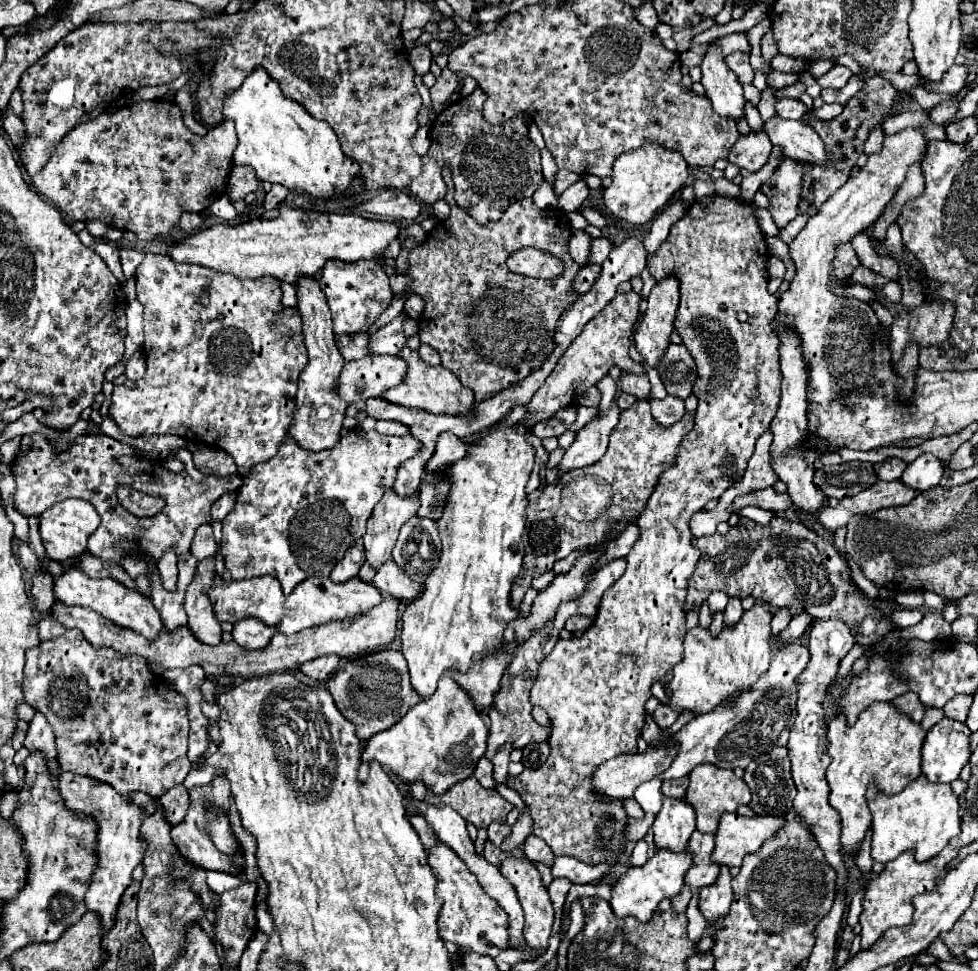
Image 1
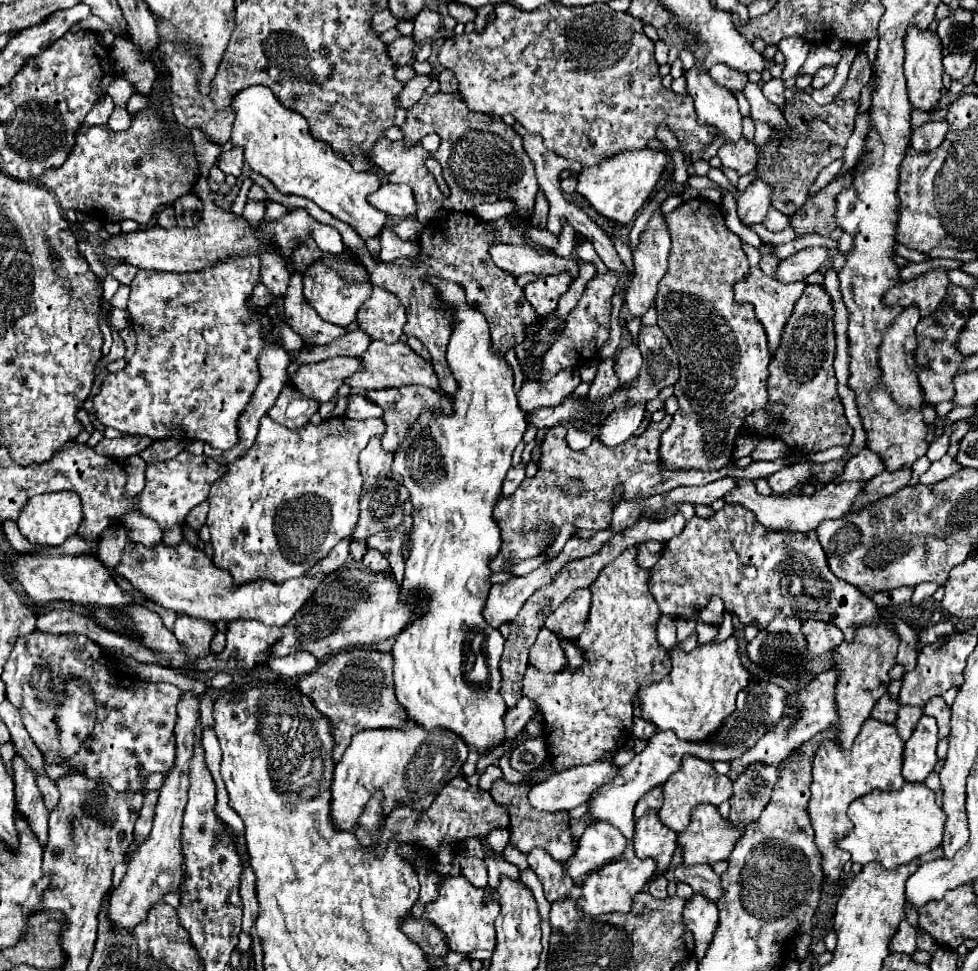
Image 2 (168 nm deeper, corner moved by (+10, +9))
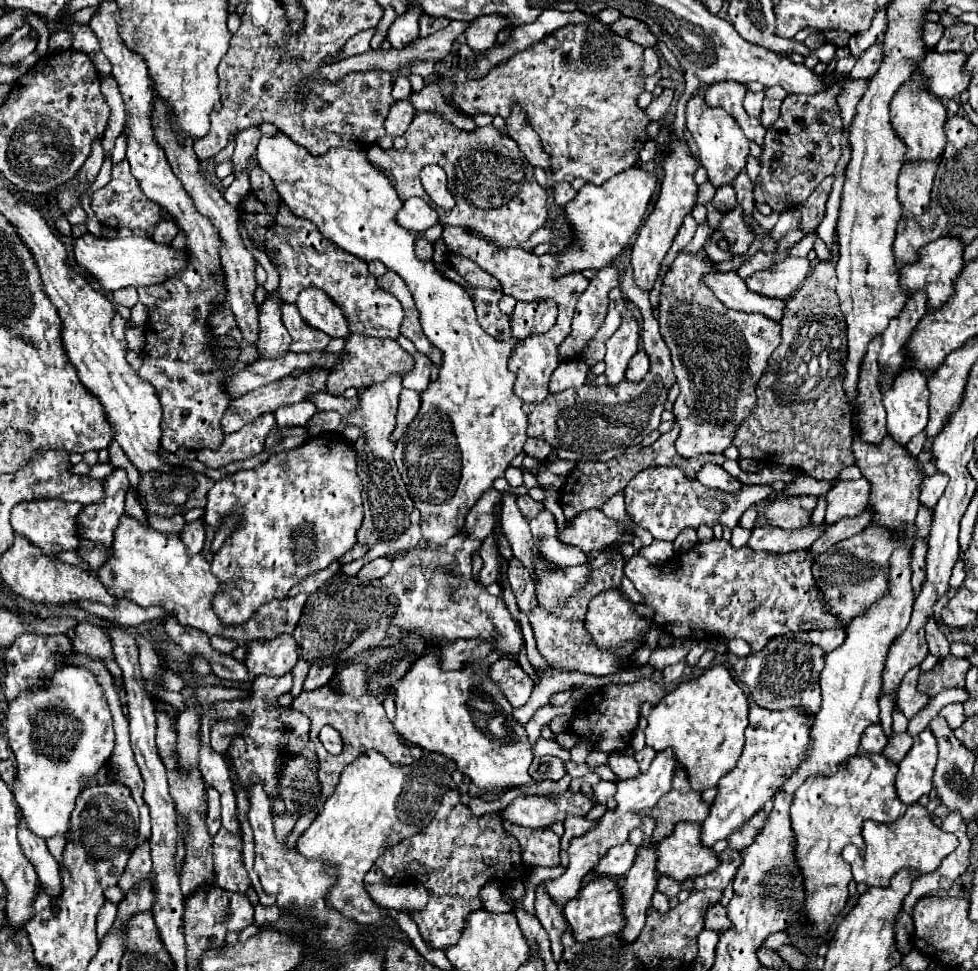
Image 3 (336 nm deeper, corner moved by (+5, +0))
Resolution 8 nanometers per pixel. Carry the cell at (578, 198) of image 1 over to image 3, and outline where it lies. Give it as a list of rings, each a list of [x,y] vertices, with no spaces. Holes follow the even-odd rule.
[[[569,182],[555,184],[555,188],[553,188],[553,200],[555,200],[555,204],[559,204],[559,206],[567,204],[569,200],[573,200],[575,194],[577,194],[577,192],[573,190],[573,186],[571,186]]]

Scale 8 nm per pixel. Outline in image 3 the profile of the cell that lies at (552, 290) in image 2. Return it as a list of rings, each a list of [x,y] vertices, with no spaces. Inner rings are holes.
[[[537,300],[529,304],[517,302],[511,314],[511,334],[517,340],[525,340],[535,334],[545,334],[557,320],[557,306],[551,300]]]

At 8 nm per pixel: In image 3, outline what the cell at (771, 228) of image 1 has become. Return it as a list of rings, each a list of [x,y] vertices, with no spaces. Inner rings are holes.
[[[701,184],[699,188],[697,188],[697,204],[707,204],[707,202],[711,202],[711,198],[715,196],[715,190],[713,190],[713,184]]]

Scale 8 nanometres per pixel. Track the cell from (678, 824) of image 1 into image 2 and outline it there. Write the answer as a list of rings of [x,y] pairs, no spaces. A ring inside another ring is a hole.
[[[650,811],[646,813],[644,817],[640,817],[636,821],[636,835],[634,835],[634,849],[636,849],[636,855],[638,857],[652,857],[656,859],[658,863],[658,873],[664,873],[668,863],[672,861],[672,855],[674,855],[674,849],[678,847],[678,833],[674,833],[672,829],[668,829],[660,817],[658,817],[658,811]]]

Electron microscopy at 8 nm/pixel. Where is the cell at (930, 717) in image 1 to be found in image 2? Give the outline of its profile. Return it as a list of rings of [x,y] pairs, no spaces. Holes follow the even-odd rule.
[[[908,705],[900,707],[896,727],[898,727],[898,733],[900,733],[902,739],[908,739],[912,735],[912,731],[914,731],[914,727],[920,721],[922,715],[924,715],[922,707],[908,707]]]

